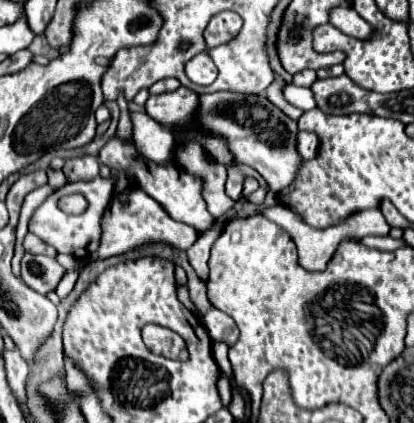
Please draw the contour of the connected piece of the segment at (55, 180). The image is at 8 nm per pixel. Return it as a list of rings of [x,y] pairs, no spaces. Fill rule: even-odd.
[[[47,169],[48,184],[57,190],[67,183],[67,179],[62,170]]]

